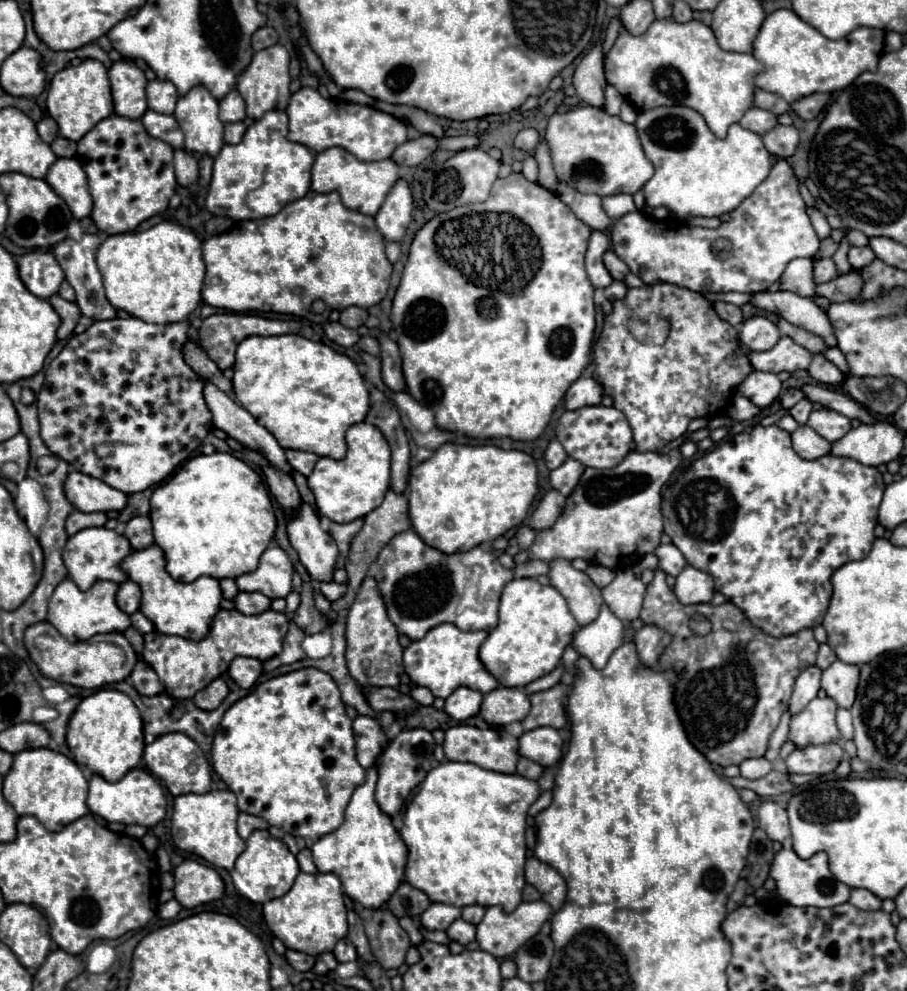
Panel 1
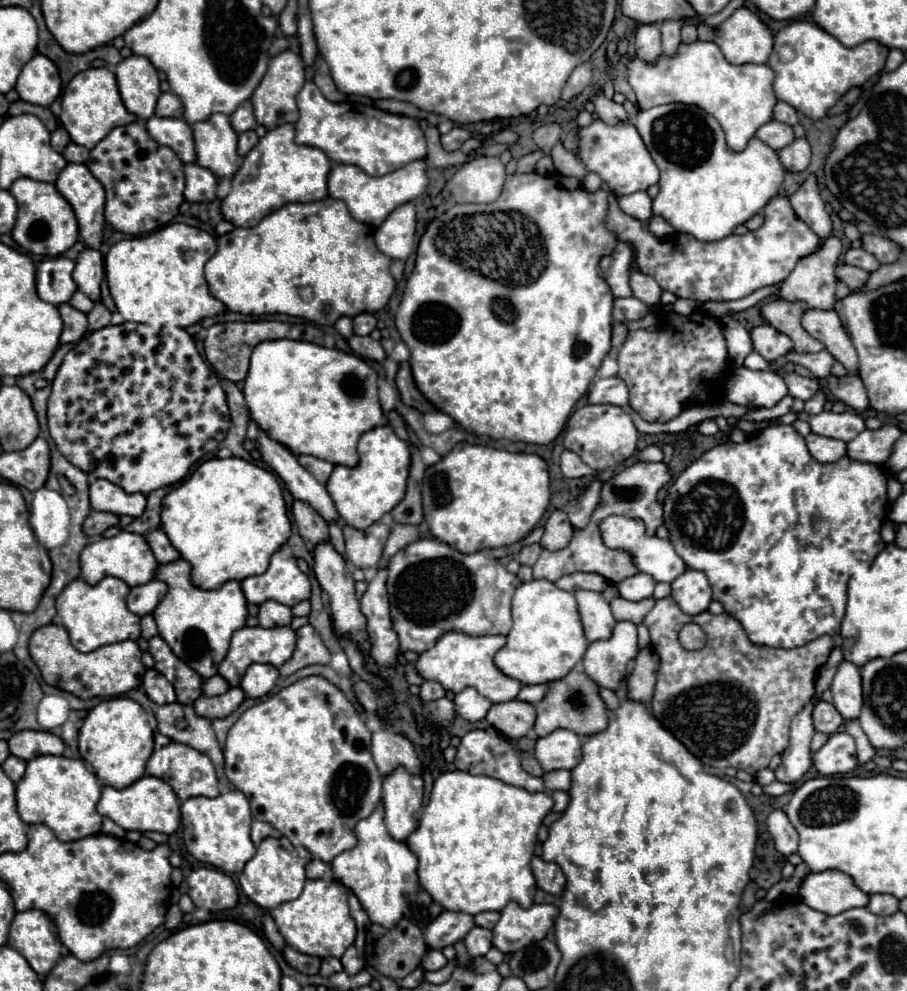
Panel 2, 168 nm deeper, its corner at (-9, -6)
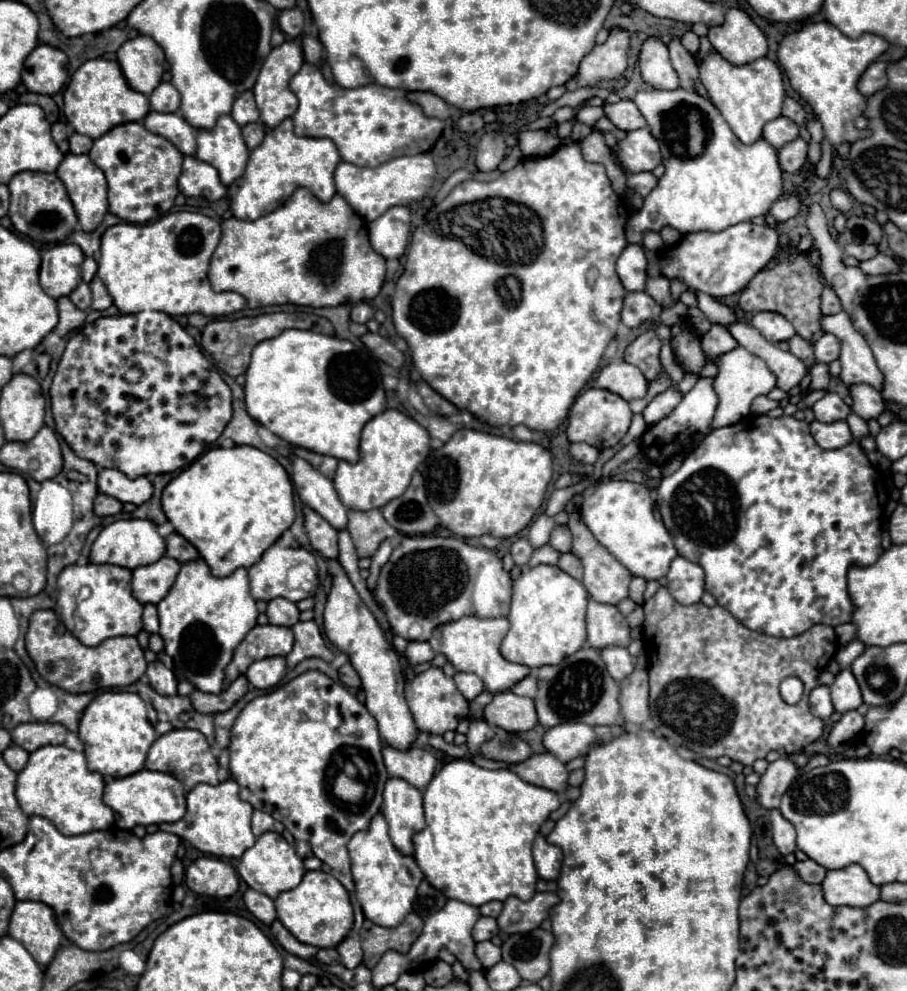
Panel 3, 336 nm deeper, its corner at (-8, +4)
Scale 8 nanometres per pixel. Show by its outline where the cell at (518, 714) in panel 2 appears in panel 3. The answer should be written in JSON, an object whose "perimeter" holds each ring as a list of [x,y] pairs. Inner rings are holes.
{"perimeter":[[[511,691],[499,693],[485,707],[485,721],[501,727],[507,733],[525,733],[537,725],[533,699],[519,697]]]}

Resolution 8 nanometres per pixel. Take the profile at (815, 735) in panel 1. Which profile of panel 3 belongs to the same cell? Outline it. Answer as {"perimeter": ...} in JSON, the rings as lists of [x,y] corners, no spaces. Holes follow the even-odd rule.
{"perimeter":[[[817,685],[811,691],[811,695],[809,695],[809,709],[819,719],[827,719],[833,713],[833,703],[831,703],[829,687],[827,685]]]}

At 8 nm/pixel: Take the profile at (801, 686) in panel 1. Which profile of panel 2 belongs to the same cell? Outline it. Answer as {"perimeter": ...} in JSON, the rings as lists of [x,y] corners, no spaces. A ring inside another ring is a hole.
{"perimeter":[[[814,697],[808,705],[792,719],[790,725],[790,743],[782,755],[782,765],[776,769],[776,779],[782,783],[796,783],[812,765],[810,741],[814,735],[812,727],[812,711],[814,711]]]}

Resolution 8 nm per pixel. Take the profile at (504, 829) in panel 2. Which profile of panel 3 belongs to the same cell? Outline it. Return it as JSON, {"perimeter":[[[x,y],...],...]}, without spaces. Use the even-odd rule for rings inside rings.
{"perimeter":[[[469,759],[447,763],[427,785],[423,793],[423,811],[427,827],[413,837],[415,861],[425,873],[425,879],[439,889],[447,899],[457,899],[475,907],[489,901],[505,901],[509,895],[531,899],[537,885],[537,869],[531,855],[531,845],[539,827],[551,811],[559,809],[561,799],[555,791],[523,781],[511,769],[481,769]]]}

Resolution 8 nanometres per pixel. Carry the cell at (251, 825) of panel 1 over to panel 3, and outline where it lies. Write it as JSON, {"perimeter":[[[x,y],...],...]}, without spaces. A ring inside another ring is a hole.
{"perimeter":[[[255,811],[253,813],[253,821],[251,821],[251,825],[253,825],[253,833],[259,837],[259,835],[263,835],[265,831],[271,831],[273,829],[273,817],[269,815],[269,813],[263,813],[263,811]]]}

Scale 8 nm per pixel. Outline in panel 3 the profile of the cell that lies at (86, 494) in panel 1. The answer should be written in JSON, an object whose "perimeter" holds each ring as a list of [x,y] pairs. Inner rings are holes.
{"perimeter":[[[103,469],[99,473],[99,491],[119,499],[121,503],[135,503],[141,505],[153,495],[153,485],[147,477],[129,479],[125,473],[117,469]]]}

